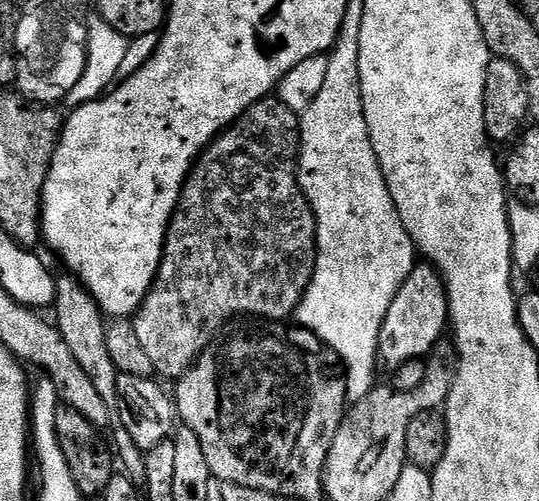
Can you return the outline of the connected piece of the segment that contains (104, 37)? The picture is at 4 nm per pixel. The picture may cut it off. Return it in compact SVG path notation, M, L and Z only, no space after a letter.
M92 16L87 19L88 28L88 63L85 66L85 72L82 78L78 80L78 84L74 88L70 88L70 92L63 100L63 105L68 108L75 108L94 102L101 97L113 85L113 83L122 83L138 70L138 68L148 62L150 56L157 50L160 43L158 32L146 33L145 36L131 39L128 48L124 53L124 45L126 39L114 28L110 28L110 24L103 22L99 16Z

